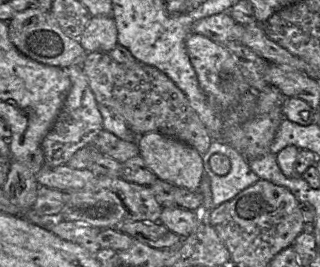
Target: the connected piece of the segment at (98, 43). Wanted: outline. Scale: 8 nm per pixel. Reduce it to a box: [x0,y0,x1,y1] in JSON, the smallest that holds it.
[78,16,117,52]

